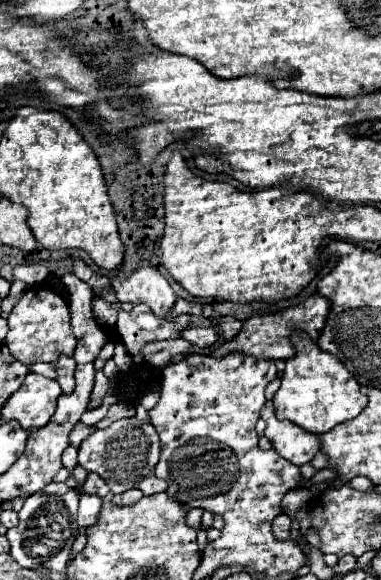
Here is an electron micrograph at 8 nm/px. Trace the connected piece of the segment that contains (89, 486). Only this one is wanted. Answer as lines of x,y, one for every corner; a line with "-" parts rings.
87,473
87,479
83,481
83,485
79,487
79,493
85,493
85,495
99,495
99,497
105,497
109,493
109,487
107,483
95,475
95,473

